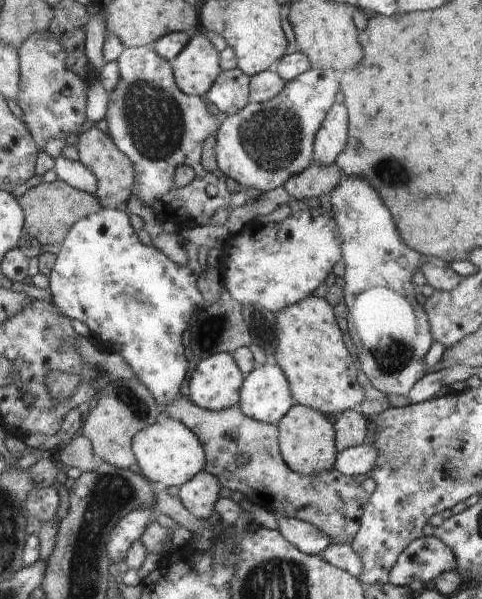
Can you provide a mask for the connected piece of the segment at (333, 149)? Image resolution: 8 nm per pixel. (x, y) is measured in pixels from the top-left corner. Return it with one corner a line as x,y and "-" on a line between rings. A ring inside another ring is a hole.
336,103
326,113
315,137
315,164
330,166
335,164
337,155
343,151
349,139
349,115
342,103

